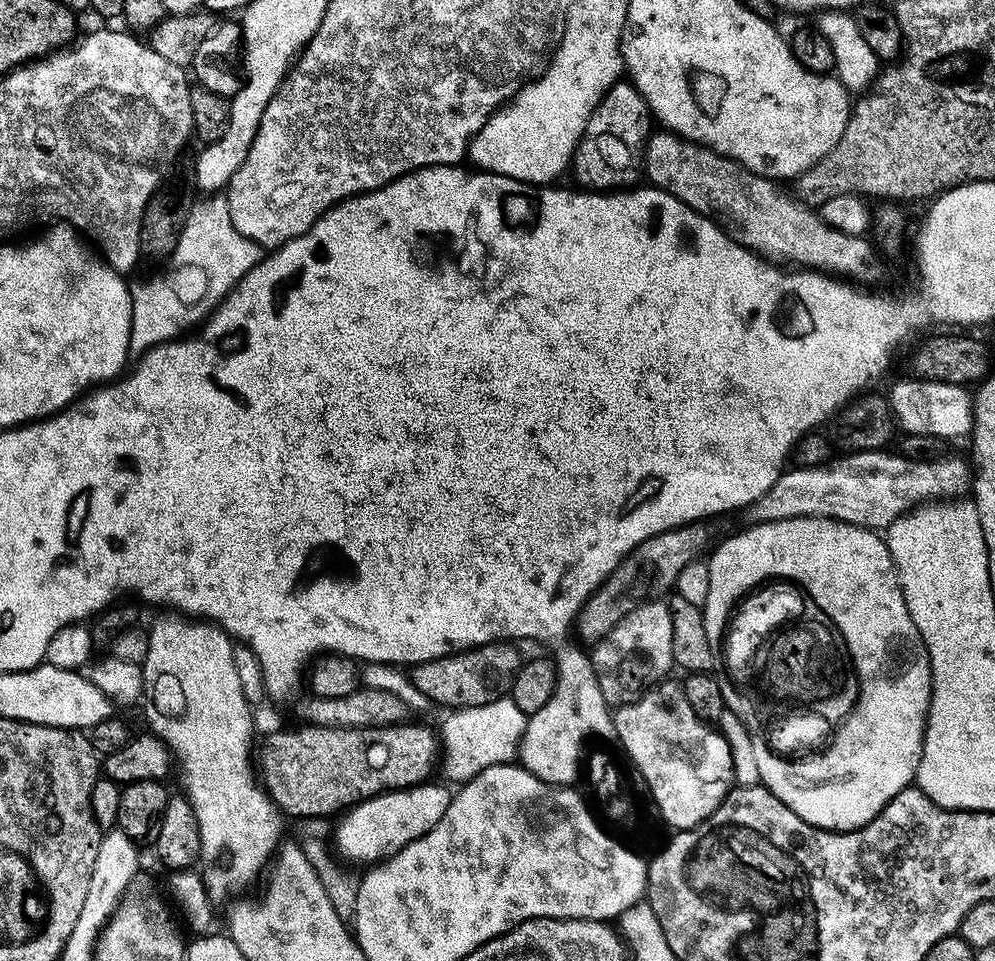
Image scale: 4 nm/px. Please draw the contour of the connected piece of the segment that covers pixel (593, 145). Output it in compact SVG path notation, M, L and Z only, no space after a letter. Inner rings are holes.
M621 78L616 81L610 90L594 106L594 114L590 114L590 122L586 122L586 130L580 139L580 145L576 153L572 155L570 165L571 175L576 175L576 180L581 189L584 190L624 190L637 183L644 171L644 145L646 137L653 131L654 117L648 108L646 98L627 79Z

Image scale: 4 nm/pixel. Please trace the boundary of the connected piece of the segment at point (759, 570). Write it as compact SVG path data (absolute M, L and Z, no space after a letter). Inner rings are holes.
M786 517L785 520L753 524L742 531L745 532L729 540L721 539L707 557L710 594L706 594L703 610L706 634L712 649L719 639L720 625L723 624L724 613L728 611L728 604L740 596L740 592L744 592L752 580L760 580L760 576L768 576L768 572L788 572L788 576L804 576L804 584L812 588L820 604L824 604L824 608L836 616L836 624L844 628L844 636L848 636L848 644L852 644L852 656L856 656L856 664L860 664L860 678L864 687L848 717L832 733L832 749L824 752L824 756L816 756L816 760L804 760L804 764L784 764L784 760L776 760L776 756L764 748L759 730L749 723L747 727L758 762L759 783L770 789L786 806L790 806L798 818L810 822L815 828L861 828L870 823L903 788L913 783L924 745L924 720L928 716L928 703L932 697L928 651L914 626L914 618L910 618L888 545L871 528L832 520L830 517Z

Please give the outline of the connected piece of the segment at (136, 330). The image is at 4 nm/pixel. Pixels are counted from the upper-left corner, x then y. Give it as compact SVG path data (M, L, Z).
M216 194L205 200L208 200L205 204L197 203L193 207L186 230L178 238L178 246L163 265L164 272L137 288L135 285L128 343L133 353L149 352L203 325L240 279L262 259L260 245L245 238L238 226L234 226L227 199Z

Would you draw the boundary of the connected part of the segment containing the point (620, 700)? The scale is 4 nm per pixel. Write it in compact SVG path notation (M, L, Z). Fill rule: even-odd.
M652 598L639 604L603 640L595 641L590 655L598 678L598 686L604 701L610 706L619 706L636 699L637 695L653 682L673 671L674 634L670 630L670 610L660 598Z

